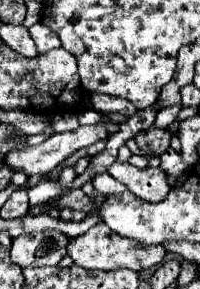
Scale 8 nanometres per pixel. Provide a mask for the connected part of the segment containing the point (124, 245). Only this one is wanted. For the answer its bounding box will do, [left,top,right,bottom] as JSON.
[68,222,166,270]

